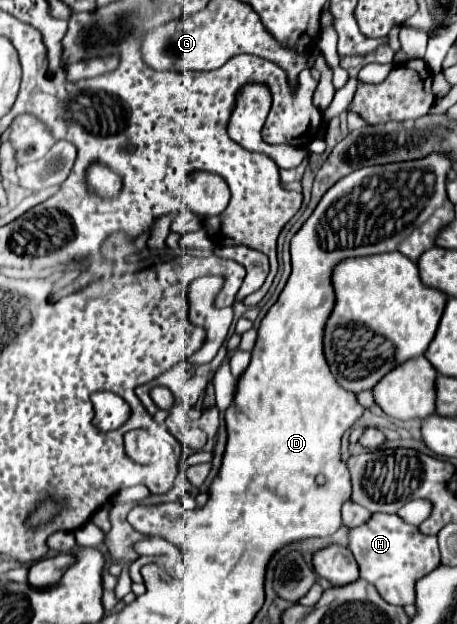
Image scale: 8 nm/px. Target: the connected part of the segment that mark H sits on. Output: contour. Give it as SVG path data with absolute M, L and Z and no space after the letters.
M372 514L362 526L348 532L348 548L360 566L360 576L374 584L380 596L394 606L412 604L414 582L440 564L436 536L424 536L416 526L406 524L398 514Z

